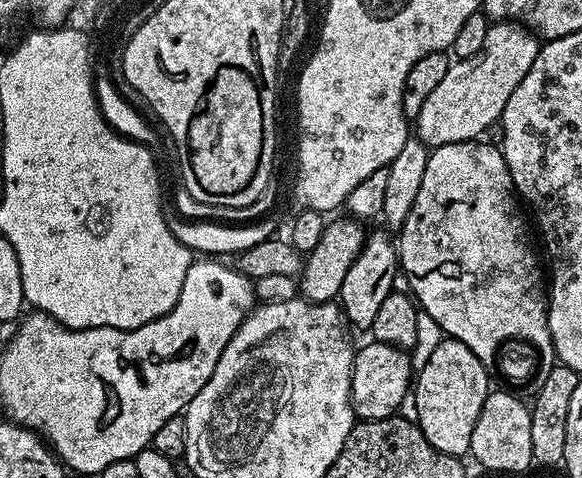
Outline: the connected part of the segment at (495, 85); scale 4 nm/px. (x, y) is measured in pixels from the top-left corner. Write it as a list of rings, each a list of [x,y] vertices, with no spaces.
[[[492,21],[481,50],[476,55],[452,61],[441,84],[437,84],[425,104],[421,104],[421,112],[413,120],[418,139],[428,148],[482,139],[486,135],[483,133],[502,119],[509,96],[513,96],[517,84],[525,80],[525,72],[533,68],[540,45],[540,39],[522,22]]]

